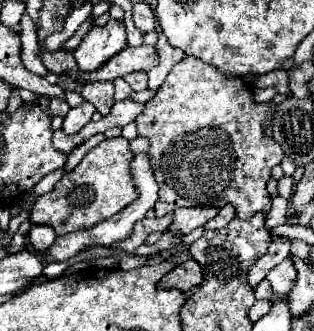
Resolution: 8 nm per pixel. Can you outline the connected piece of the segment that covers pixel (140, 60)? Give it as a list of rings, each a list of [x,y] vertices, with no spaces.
[[[138,46],[138,48],[124,48],[120,54],[116,54],[112,60],[108,60],[100,70],[94,70],[90,74],[84,74],[82,78],[86,82],[96,82],[96,80],[114,80],[118,76],[126,76],[136,70],[152,70],[158,64],[158,52],[154,46]]]

